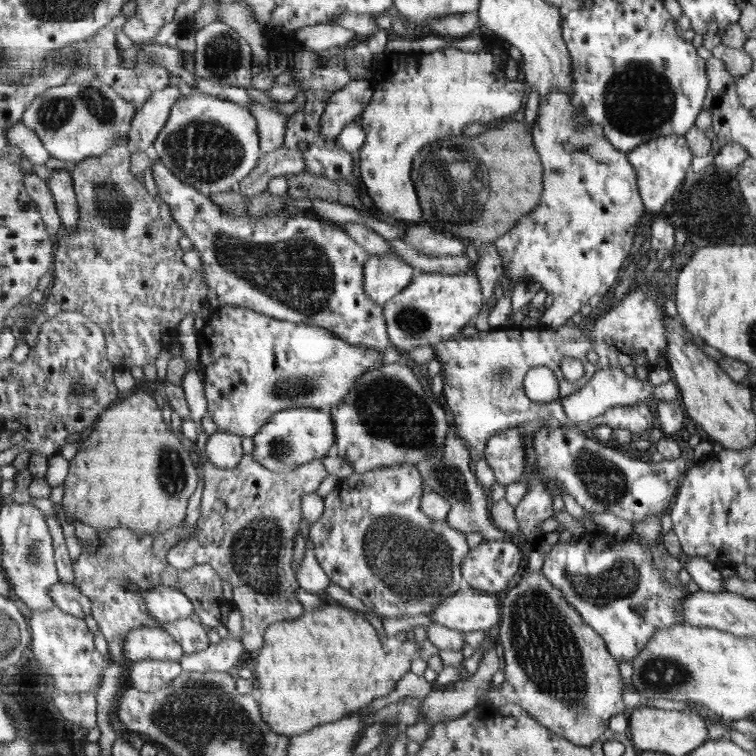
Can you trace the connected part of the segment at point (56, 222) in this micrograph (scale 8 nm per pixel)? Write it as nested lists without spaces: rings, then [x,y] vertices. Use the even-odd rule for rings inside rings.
[[[29,171],[25,172],[23,183],[31,199],[37,204],[49,235],[51,237],[59,237],[63,232],[64,225],[59,215],[51,188],[43,178],[39,178],[37,174]]]

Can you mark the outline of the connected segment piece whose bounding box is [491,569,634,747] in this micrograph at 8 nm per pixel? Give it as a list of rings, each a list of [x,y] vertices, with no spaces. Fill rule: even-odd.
[[[542,569],[525,572],[518,584],[504,593],[501,599],[502,618],[495,633],[503,646],[505,660],[505,683],[498,687],[504,696],[491,696],[495,704],[519,704],[531,713],[542,726],[557,732],[570,743],[591,747],[606,731],[613,716],[625,712],[623,687],[633,686],[631,680],[623,679],[619,662],[610,652],[604,637],[591,628],[577,608],[569,604],[561,589],[555,588]]]

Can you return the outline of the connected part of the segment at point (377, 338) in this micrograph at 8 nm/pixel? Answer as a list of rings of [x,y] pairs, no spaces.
[[[160,157],[153,160],[153,178],[158,196],[172,210],[176,224],[192,241],[193,249],[200,254],[204,265],[206,283],[215,294],[220,306],[241,306],[253,308],[255,312],[276,320],[307,324],[328,329],[333,335],[349,344],[361,344],[367,348],[385,350],[392,347],[384,306],[376,303],[365,291],[365,266],[371,257],[369,252],[357,244],[337,223],[323,220],[311,210],[296,214],[275,214],[275,216],[235,216],[215,204],[209,195],[198,192],[193,186],[175,176]]]

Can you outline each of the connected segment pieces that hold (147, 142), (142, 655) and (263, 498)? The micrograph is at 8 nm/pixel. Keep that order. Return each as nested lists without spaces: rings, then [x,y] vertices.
[[[177,85],[165,86],[163,90],[154,92],[133,119],[132,130],[129,131],[131,144],[141,151],[154,144],[165,128],[173,106],[182,97]]]
[[[141,627],[128,632],[125,641],[125,663],[133,664],[142,661],[175,661],[182,662],[185,648],[169,631],[161,627]]]
[[[245,454],[238,468],[221,469],[209,460],[202,464],[201,473],[204,479],[204,490],[200,503],[200,517],[197,520],[197,531],[189,539],[177,543],[169,551],[169,565],[179,570],[191,570],[197,564],[211,565],[223,580],[232,585],[230,602],[242,615],[242,641],[249,656],[254,656],[264,647],[265,633],[273,623],[292,621],[305,612],[297,591],[301,582],[297,573],[293,573],[293,552],[295,538],[299,532],[307,530],[303,518],[303,496],[315,494],[325,482],[329,472],[324,461],[315,459],[308,464],[297,466],[292,472],[275,473],[264,468],[252,454]]]

